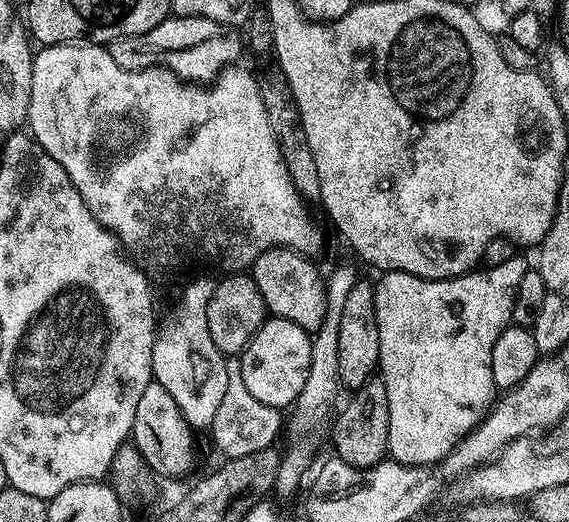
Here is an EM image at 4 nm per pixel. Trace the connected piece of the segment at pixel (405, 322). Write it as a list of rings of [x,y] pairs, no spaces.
[[[523,256],[506,260],[506,264],[498,264],[487,268],[477,268],[469,273],[460,274],[457,278],[419,278],[401,270],[390,270],[379,275],[380,282],[375,283],[374,312],[378,320],[378,348],[380,349],[379,377],[385,382],[386,396],[389,400],[389,440],[388,451],[391,461],[400,462],[404,466],[431,466],[444,461],[450,451],[462,441],[467,434],[484,419],[485,414],[494,405],[494,395],[497,393],[494,376],[490,368],[490,356],[494,352],[494,344],[498,336],[512,322],[512,307],[514,296],[518,292],[518,283],[530,269],[530,262]]]

